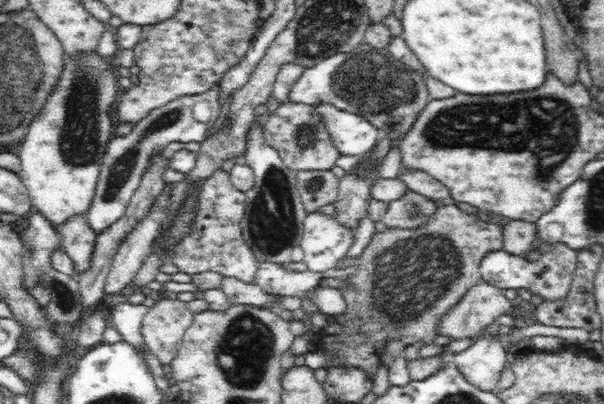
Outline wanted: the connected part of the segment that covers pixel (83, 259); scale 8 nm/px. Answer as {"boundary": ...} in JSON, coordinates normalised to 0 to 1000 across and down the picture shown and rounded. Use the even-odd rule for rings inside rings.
{"boundary":[[[142,537],[116,540],[96,572],[103,579],[101,614],[119,644],[126,678],[129,683],[142,678],[152,661],[152,631],[161,589],[142,554]]]}

